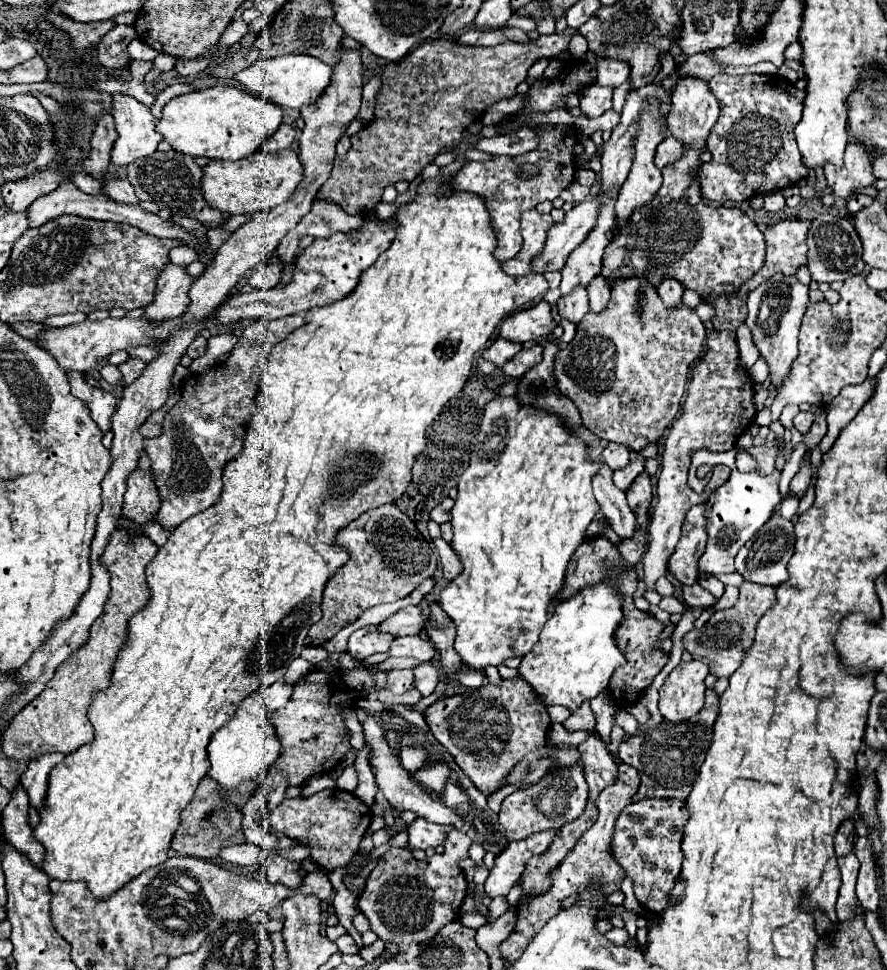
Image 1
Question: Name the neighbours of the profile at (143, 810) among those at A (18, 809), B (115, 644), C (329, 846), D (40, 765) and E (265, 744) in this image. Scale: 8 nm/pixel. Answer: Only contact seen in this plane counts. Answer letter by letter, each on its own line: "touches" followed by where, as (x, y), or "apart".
A: touches (42, 845)
B: touches (116, 657)
C: apart
D: touches (47, 783)
E: touches (232, 717)

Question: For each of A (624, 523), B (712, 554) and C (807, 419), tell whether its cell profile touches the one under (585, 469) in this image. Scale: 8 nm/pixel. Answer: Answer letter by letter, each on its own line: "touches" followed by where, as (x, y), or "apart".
A: touches (592, 488)
B: apart
C: apart

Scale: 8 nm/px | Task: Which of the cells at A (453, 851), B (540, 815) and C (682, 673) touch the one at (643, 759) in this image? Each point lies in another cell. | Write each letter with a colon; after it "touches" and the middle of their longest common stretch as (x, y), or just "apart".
A: apart
B: apart
C: touches (689, 717)

